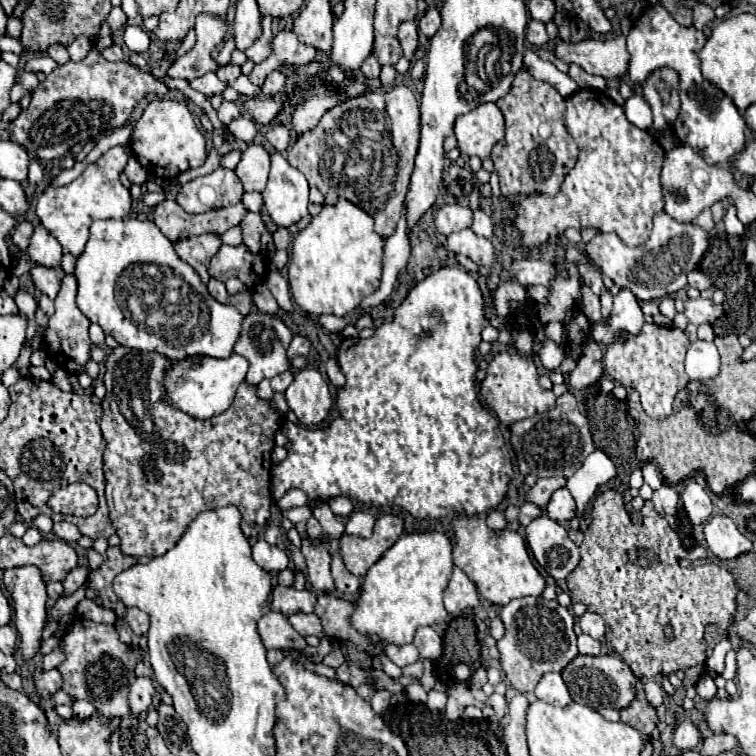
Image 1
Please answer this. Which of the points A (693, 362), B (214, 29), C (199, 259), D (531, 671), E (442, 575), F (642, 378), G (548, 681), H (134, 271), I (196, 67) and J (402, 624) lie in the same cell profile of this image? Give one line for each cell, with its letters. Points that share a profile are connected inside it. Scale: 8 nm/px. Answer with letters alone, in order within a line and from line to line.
A
B I
C
D
E J
F
G
H

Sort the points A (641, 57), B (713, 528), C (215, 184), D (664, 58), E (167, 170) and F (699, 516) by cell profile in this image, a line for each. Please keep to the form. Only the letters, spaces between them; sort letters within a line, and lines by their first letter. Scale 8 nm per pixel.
A D
B
C
E
F

